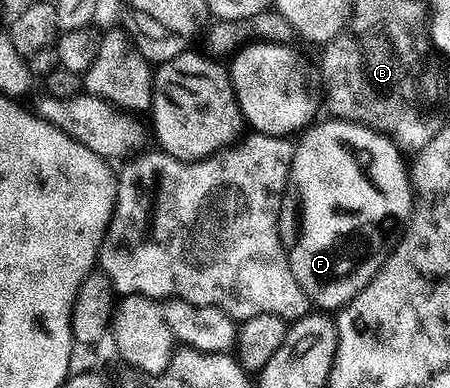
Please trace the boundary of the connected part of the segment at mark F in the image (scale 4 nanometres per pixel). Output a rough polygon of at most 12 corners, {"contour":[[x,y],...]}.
{"contour":[[355,122],[311,125],[289,185],[288,257],[337,312],[414,212],[403,151]]}

